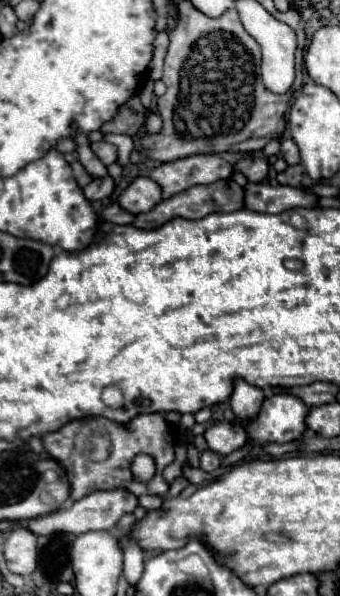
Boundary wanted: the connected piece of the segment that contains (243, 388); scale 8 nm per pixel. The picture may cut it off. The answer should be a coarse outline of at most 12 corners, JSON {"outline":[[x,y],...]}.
{"outline":[[234,381],[230,407],[240,419],[254,419],[264,391]]}

